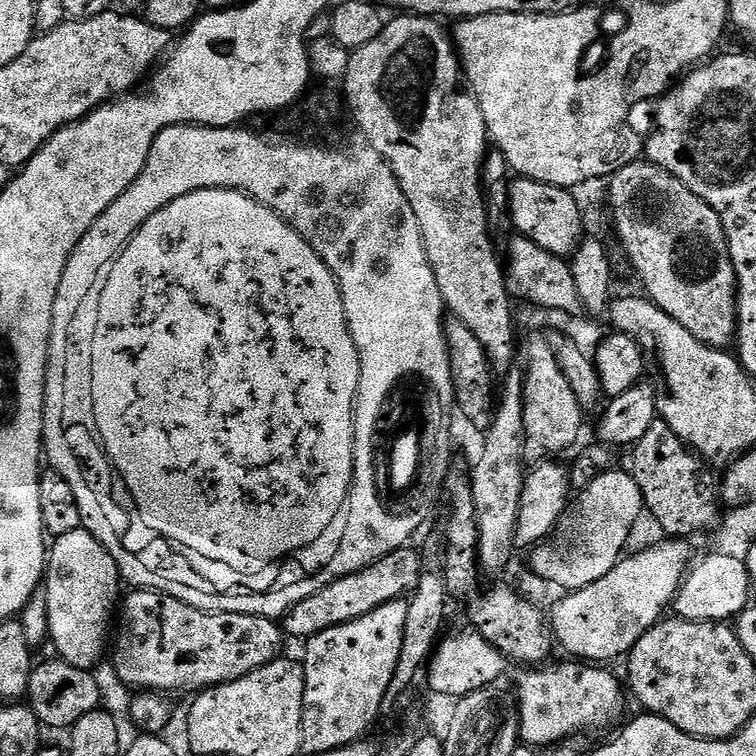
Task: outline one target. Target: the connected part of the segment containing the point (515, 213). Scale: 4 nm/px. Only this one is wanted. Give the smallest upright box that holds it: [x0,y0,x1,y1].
[508,178,585,257]

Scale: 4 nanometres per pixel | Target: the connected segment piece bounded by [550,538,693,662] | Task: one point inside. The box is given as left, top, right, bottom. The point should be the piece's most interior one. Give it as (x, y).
(602, 621)

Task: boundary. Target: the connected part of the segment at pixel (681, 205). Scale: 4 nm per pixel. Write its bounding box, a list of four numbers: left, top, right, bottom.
[608,162,736,349]

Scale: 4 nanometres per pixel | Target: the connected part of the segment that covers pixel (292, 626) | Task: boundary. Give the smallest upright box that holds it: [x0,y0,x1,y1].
[282,546,421,642]

